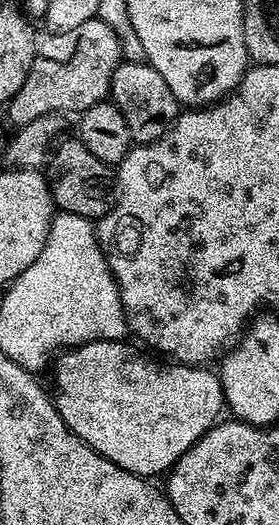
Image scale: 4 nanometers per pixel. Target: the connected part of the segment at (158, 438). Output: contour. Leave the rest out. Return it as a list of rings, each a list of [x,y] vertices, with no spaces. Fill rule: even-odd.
[[[96,340],[83,346],[71,346],[61,351],[52,366],[52,371],[54,370],[54,390],[52,386],[52,397],[54,407],[60,412],[64,424],[68,424],[68,428],[72,432],[76,432],[76,436],[80,436],[80,440],[84,440],[84,444],[88,444],[96,452],[100,452],[100,456],[112,460],[112,464],[116,464],[128,472],[138,474],[140,477],[150,480],[153,479],[153,474],[159,474],[159,476],[165,475],[170,467],[176,464],[176,460],[180,460],[180,456],[184,456],[184,452],[188,452],[188,448],[192,448],[192,444],[196,444],[196,440],[200,440],[200,436],[208,433],[215,422],[223,417],[226,397],[222,391],[221,377],[215,371],[213,374],[210,368],[207,368],[205,365],[184,366],[181,364],[166,364],[170,366],[161,366],[160,363],[153,362],[150,358],[145,358],[137,350],[137,348],[139,349],[137,345],[134,345],[135,347],[129,346],[128,343],[129,341],[126,340],[116,342]]]

